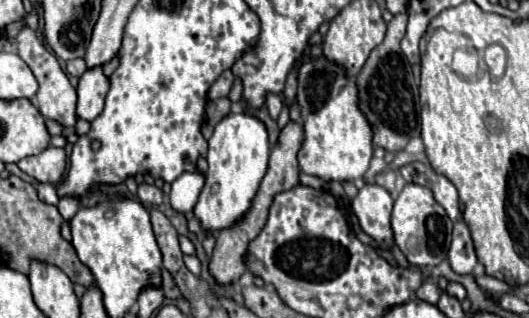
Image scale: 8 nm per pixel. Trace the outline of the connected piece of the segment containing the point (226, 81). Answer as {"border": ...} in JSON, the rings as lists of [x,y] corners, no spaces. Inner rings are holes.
{"border":[[[224,71],[224,73],[220,75],[220,79],[212,85],[212,89],[210,89],[208,97],[210,97],[210,99],[220,99],[220,97],[226,97],[226,95],[230,93],[232,85],[234,85],[234,73],[232,73],[232,71]]]}

